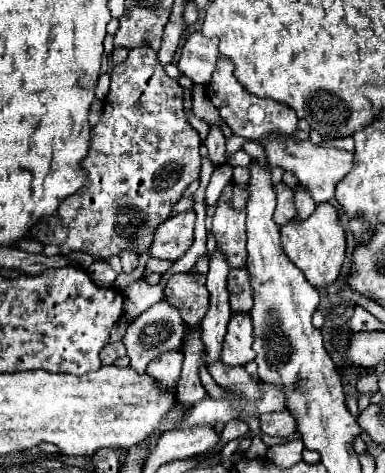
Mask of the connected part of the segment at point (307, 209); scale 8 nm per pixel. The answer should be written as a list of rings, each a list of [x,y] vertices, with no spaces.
[[[298,185],[294,193],[296,193],[296,219],[306,219],[308,215],[314,213],[316,203],[310,199],[310,193],[302,189],[302,185]]]

